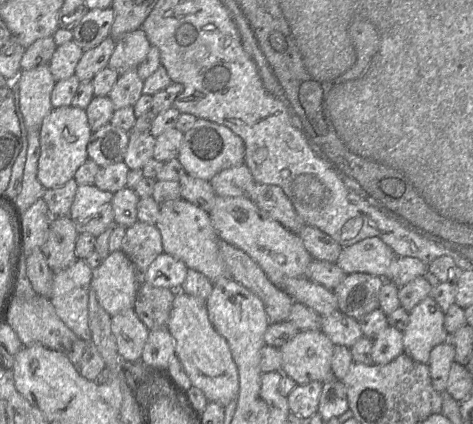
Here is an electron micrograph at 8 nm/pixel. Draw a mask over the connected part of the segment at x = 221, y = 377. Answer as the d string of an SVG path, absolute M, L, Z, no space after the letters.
M175 291L167 328L175 341L175 355L179 358L193 386L200 389L208 401L227 406L239 393L239 376L226 339L211 324L205 301Z

